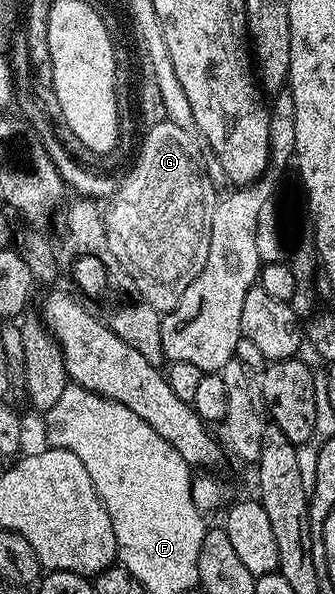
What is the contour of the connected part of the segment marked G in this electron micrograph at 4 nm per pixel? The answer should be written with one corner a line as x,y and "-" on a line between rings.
168,119
162,124
149,125
147,132
150,133
142,140
134,169
127,174
126,180
124,176
118,191
109,201
110,212
108,208
105,213
106,237
113,260
120,262
136,286
140,286
142,299
165,314
174,309
180,298
184,298
184,290
196,282
200,270
204,270
204,262
208,262
212,214
218,205
220,192
204,166
203,149
198,148
199,141
195,137
184,134
184,130

